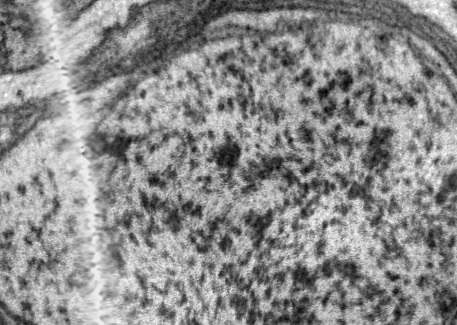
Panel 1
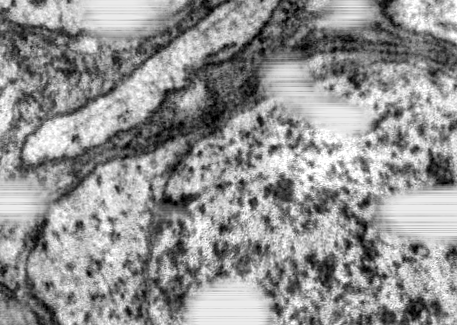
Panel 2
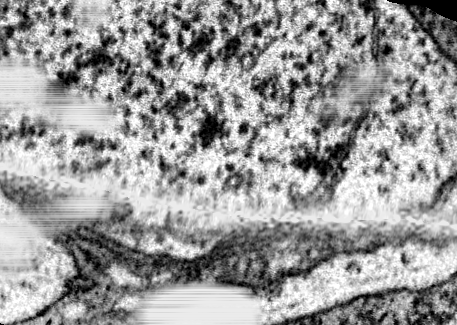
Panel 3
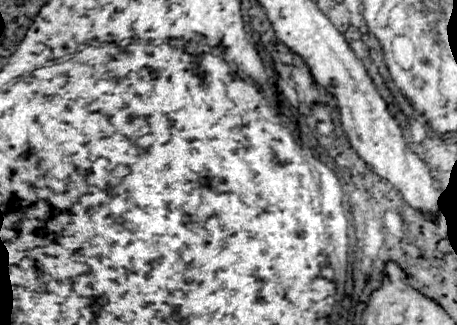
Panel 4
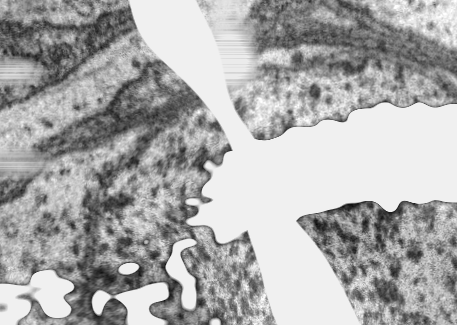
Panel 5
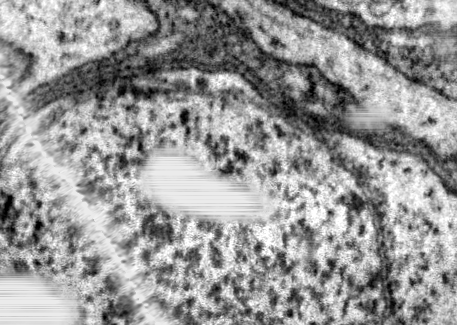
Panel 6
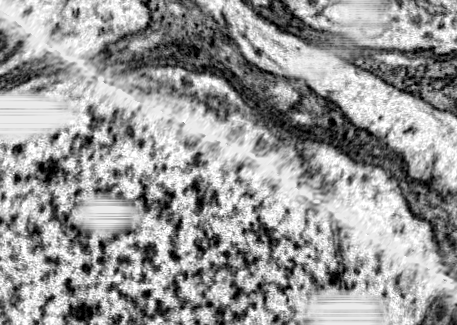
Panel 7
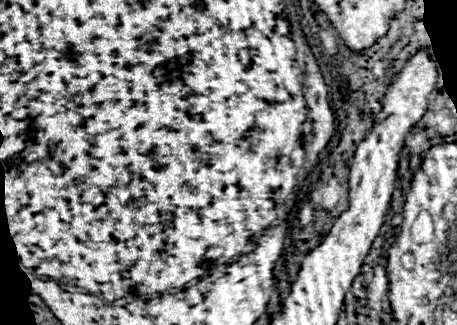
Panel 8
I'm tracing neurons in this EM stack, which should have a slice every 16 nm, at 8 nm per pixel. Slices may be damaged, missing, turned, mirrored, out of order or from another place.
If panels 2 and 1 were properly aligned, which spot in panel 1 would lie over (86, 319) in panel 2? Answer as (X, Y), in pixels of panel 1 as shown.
(22, 286)

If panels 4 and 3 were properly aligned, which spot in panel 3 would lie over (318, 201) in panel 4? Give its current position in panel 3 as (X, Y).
(177, 228)

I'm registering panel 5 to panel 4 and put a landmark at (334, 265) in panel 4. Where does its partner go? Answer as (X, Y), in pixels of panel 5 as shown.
(347, 56)

